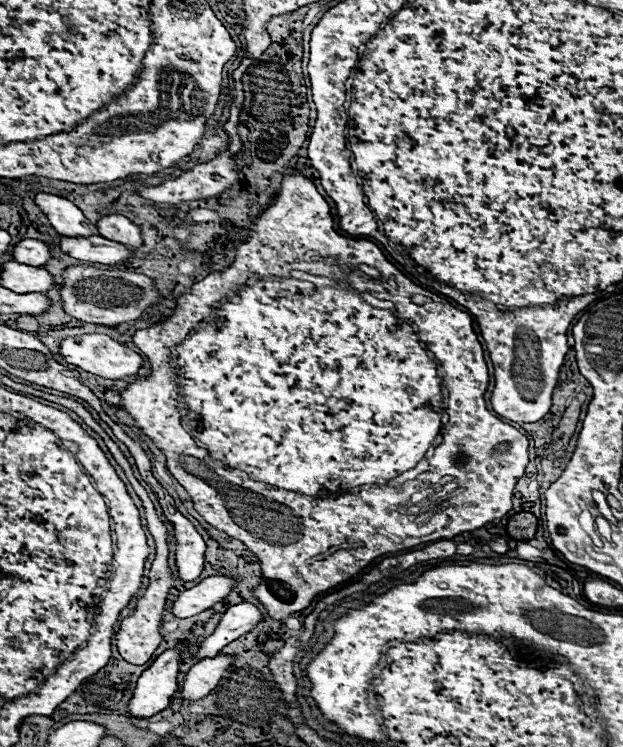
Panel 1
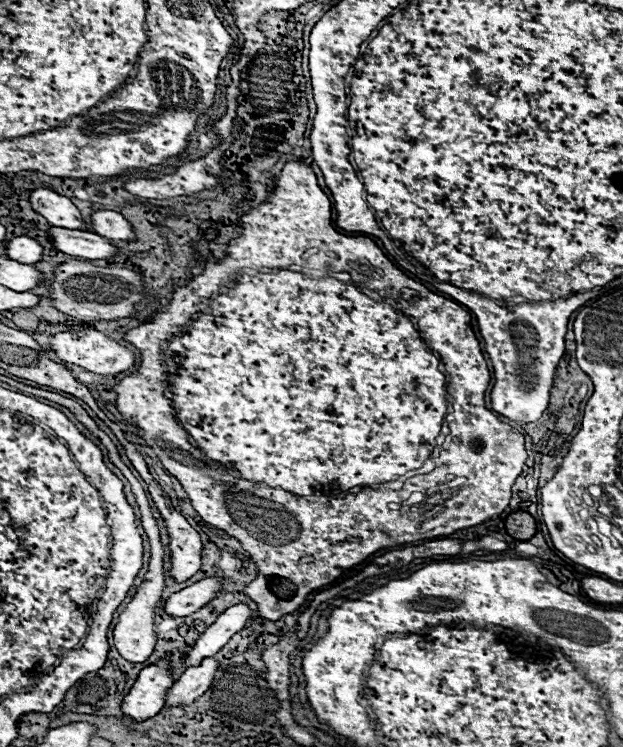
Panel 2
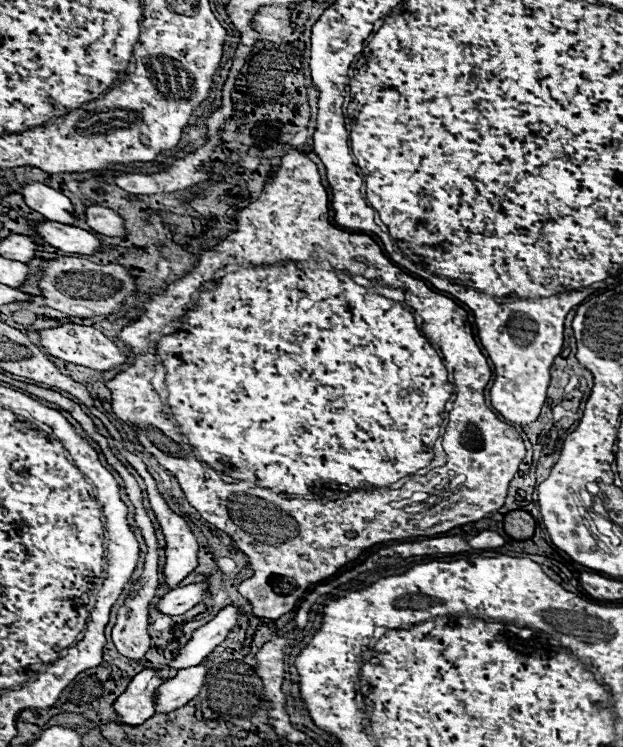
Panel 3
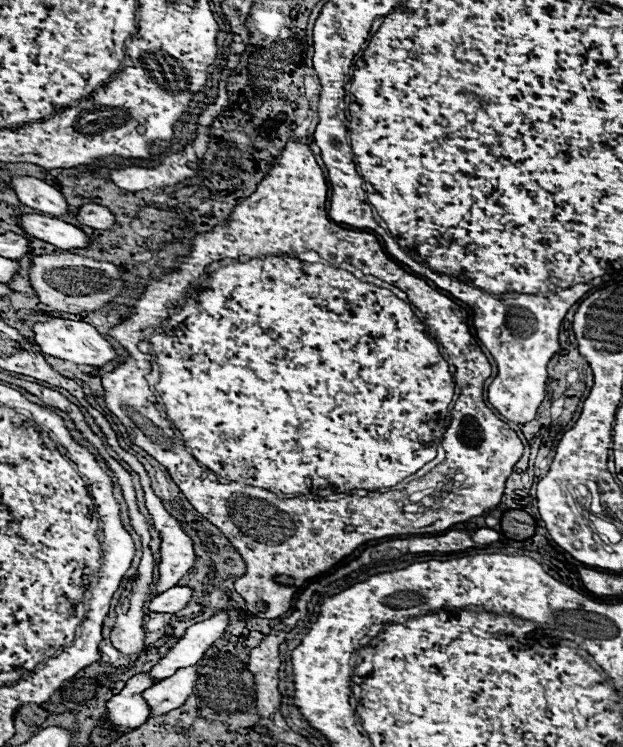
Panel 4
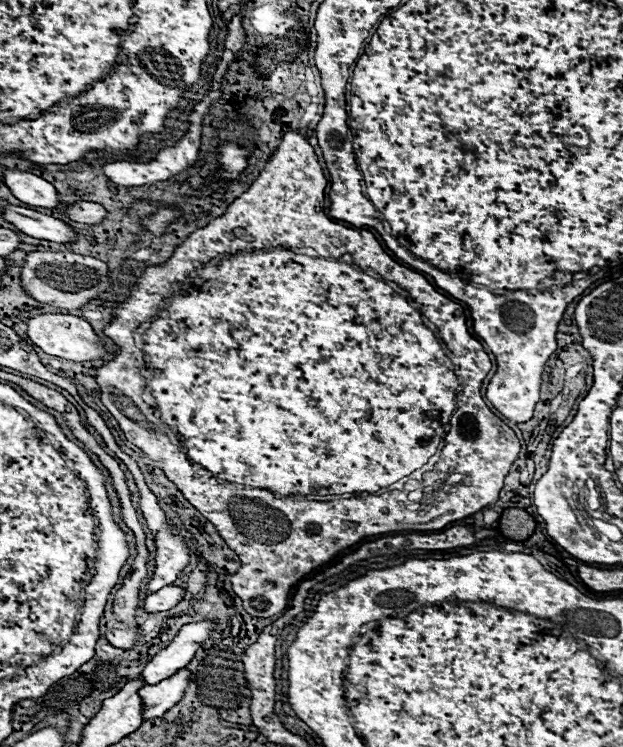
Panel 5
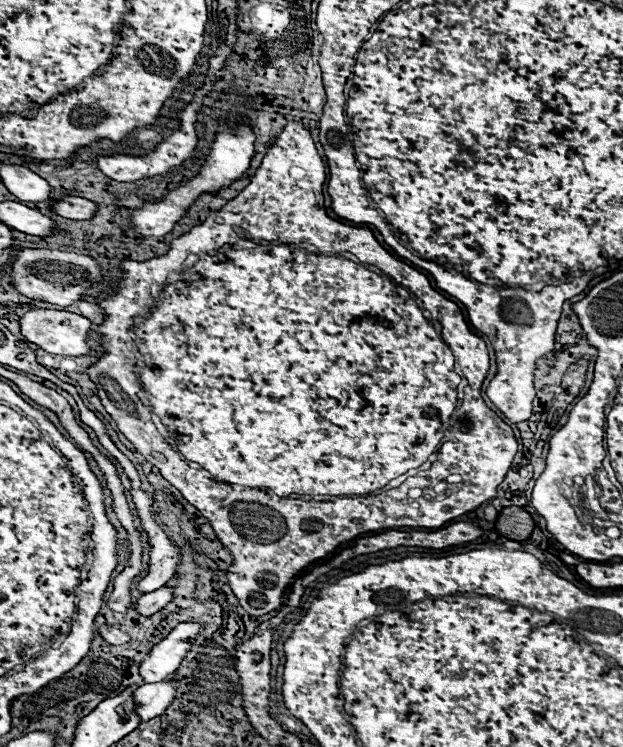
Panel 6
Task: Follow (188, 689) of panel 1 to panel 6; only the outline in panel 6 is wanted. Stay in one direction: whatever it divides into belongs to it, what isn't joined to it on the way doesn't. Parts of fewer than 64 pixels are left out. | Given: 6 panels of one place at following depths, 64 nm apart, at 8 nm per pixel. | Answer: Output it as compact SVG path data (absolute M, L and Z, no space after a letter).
M162 680L156 684L142 684L134 690L134 704L136 704L136 714L140 716L142 722L160 716L170 702L174 700L176 694L176 684L172 680Z

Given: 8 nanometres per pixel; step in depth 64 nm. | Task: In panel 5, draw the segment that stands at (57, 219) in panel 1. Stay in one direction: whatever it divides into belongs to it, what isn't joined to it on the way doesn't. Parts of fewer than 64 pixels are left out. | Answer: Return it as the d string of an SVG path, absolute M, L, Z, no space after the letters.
M4 170L4 182L10 188L10 192L28 206L40 206L40 208L60 206L54 186L32 172Z

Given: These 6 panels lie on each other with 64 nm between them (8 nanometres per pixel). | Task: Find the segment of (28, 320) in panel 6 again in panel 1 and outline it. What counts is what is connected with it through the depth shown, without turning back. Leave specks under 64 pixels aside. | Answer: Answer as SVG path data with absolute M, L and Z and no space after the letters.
M82 334L82 336L68 336L60 342L60 354L68 364L80 366L86 372L92 372L102 378L110 380L126 380L130 376L138 376L138 370L142 368L142 358L134 350L126 348L124 344L112 340L106 334Z

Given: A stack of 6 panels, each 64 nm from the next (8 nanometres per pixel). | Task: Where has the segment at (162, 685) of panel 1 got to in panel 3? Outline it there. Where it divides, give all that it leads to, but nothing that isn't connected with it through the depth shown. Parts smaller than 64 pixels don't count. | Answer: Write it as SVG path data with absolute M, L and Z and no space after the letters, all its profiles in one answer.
M142 670L132 682L128 684L128 690L124 690L116 702L112 704L118 720L128 726L138 726L146 722L154 712L154 692L164 680L156 676L154 670Z

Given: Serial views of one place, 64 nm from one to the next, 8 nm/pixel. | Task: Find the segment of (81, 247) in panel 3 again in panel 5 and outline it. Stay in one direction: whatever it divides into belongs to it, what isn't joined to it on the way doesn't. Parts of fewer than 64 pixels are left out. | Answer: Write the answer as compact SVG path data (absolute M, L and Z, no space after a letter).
M8 204L2 208L4 218L14 224L20 232L38 238L38 240L50 240L50 242L72 242L76 240L76 232L70 230L70 226L66 226L62 220L40 214L32 208L24 208L24 206L14 206Z

